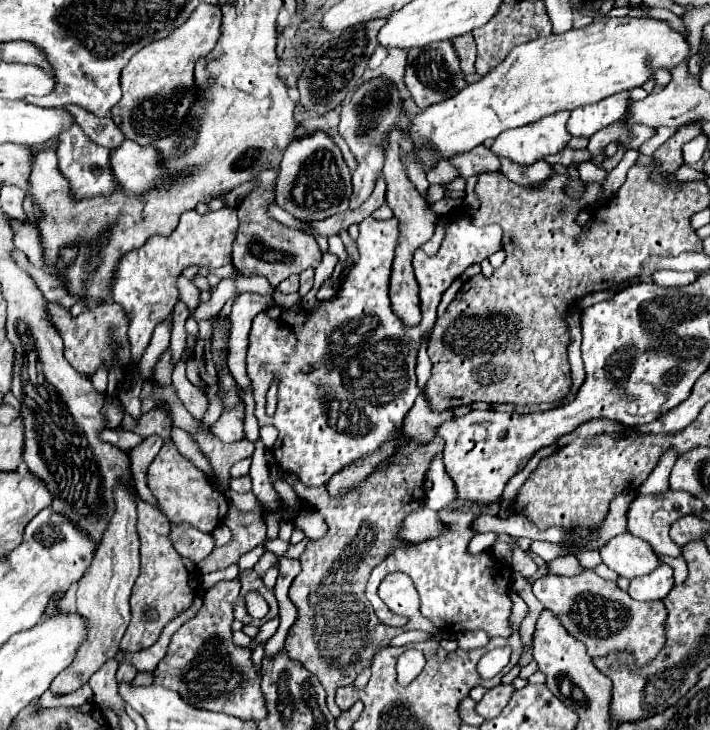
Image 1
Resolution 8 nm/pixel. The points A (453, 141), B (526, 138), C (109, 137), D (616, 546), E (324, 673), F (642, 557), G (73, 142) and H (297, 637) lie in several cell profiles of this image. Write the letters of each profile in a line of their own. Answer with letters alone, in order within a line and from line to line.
A
B
C
D F
E H
G

